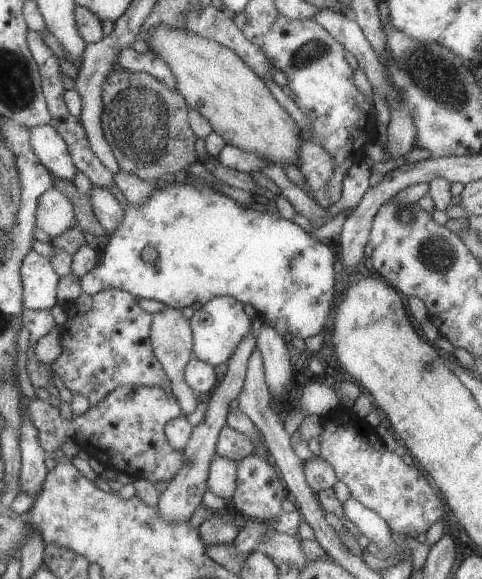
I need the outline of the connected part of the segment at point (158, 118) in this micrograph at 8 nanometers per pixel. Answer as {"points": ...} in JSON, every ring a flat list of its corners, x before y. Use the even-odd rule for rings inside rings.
{"points":[[114,64,114,68,105,74,105,79,102,81,101,99,102,130,117,165,124,172,155,183,160,178,165,181,171,180,176,170,183,169,186,172,187,166,195,162,194,142,197,136,187,121,187,112,190,108,177,89,167,88,159,78,146,72,129,71]]}

